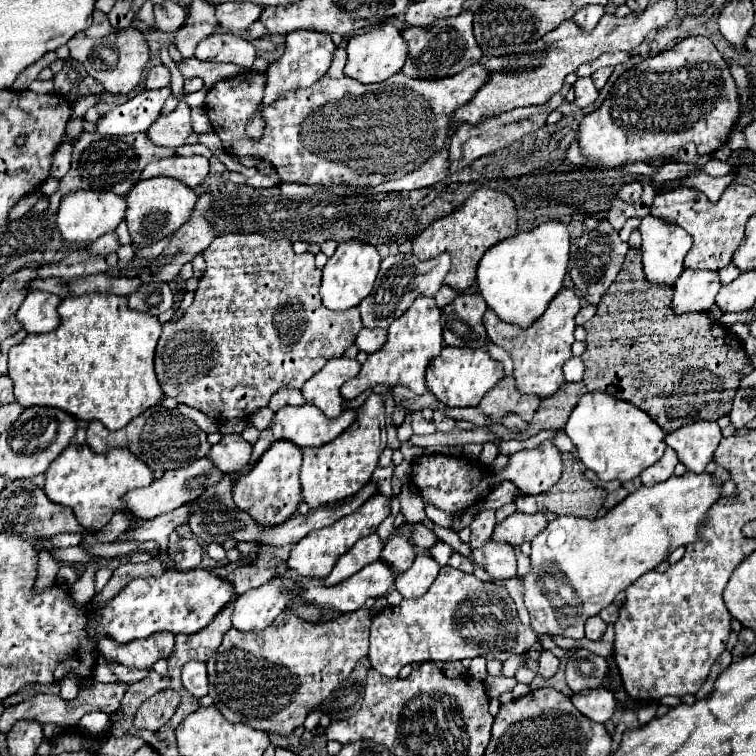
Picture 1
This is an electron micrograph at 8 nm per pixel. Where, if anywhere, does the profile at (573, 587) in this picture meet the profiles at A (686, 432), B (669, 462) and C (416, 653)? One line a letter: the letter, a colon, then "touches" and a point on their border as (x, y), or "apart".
A: touches (696, 472)
B: touches (658, 483)
C: touches (532, 629)

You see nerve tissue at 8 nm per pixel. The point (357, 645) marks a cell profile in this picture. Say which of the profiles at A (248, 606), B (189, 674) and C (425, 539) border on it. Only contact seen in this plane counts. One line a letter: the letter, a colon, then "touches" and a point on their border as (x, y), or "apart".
A: touches (257, 630)
B: touches (207, 677)
C: apart

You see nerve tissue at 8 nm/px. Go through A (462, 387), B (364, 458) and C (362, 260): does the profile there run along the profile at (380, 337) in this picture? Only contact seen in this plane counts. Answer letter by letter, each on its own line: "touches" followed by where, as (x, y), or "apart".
A: apart
B: apart
C: apart

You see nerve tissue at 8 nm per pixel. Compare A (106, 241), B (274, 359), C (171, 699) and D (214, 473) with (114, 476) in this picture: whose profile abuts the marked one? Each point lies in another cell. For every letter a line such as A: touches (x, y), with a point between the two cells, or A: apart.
A: apart
B: apart
C: apart
D: touches (131, 490)

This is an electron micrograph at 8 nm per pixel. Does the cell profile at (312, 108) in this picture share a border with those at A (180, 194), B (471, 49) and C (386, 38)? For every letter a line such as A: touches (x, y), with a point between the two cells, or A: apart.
A: apart
B: touches (439, 78)
C: touches (363, 82)

